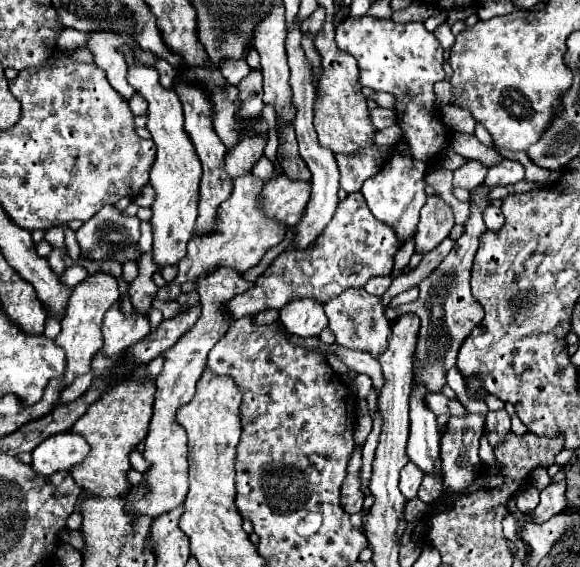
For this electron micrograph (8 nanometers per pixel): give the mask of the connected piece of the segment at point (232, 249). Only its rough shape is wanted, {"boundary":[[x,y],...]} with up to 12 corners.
{"boundary":[[235,179],[217,231],[195,235],[177,277],[155,299],[209,269],[243,273],[285,239],[287,227],[257,209],[265,183]]}

